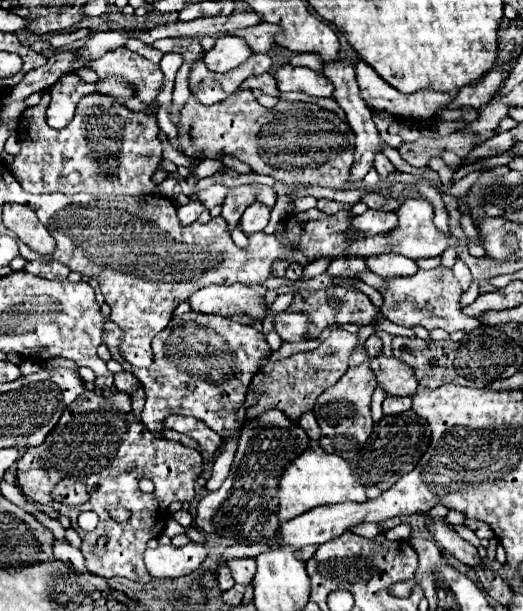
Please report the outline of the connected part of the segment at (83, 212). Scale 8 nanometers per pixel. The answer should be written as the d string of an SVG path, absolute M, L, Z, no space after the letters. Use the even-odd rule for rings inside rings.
M32 194L32 208L36 210L40 222L54 234L58 246L56 252L48 256L40 256L24 242L18 242L20 256L26 260L38 260L38 262L62 262L70 270L78 270L88 278L94 278L106 298L106 304L110 306L110 320L122 330L120 340L120 354L126 362L138 368L148 368L152 364L152 338L168 326L176 306L188 296L192 296L194 290L204 288L214 282L242 282L242 284L264 284L268 278L272 278L272 266L276 260L280 260L288 252L302 252L310 262L318 258L334 260L338 256L360 256L370 258L378 254L402 254L412 260L418 258L432 258L440 256L448 246L458 244L452 236L444 236L432 222L434 208L426 198L410 198L398 208L398 226L392 228L386 234L374 234L374 236L358 236L358 240L348 240L348 230L352 224L352 208L344 208L336 214L324 214L318 208L296 212L284 222L282 234L266 234L266 232L254 232L248 236L248 246L238 248L228 232L228 224L222 216L212 218L208 224L192 222L188 226L182 226L176 214L176 206L172 200L168 200L162 194L148 194L148 196L88 196L88 194L76 194L76 196L64 196L64 194L52 194L52 196L34 196Z

